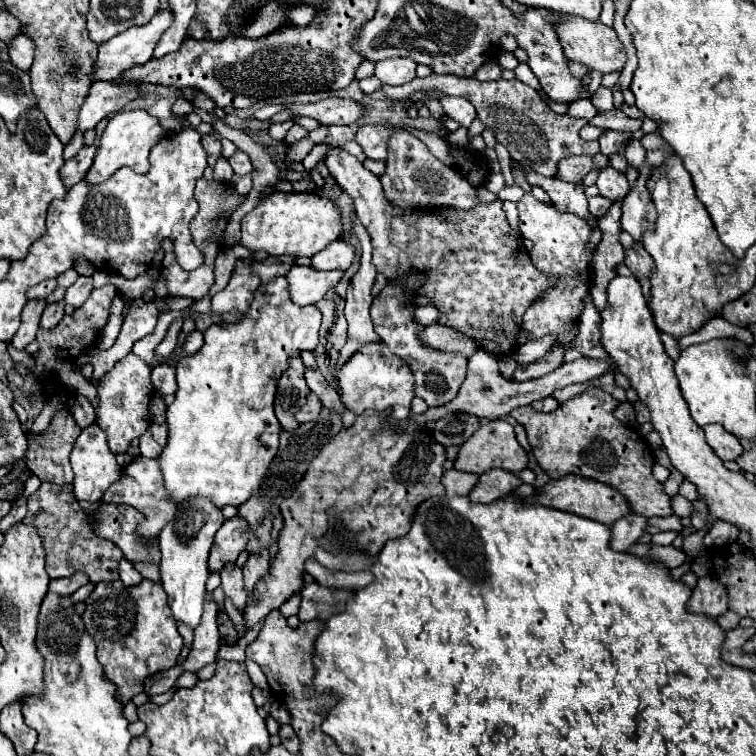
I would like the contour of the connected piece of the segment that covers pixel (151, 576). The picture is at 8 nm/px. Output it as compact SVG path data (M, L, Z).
M139 562L134 565L135 569L146 579L154 582L160 581L159 566L145 562Z

